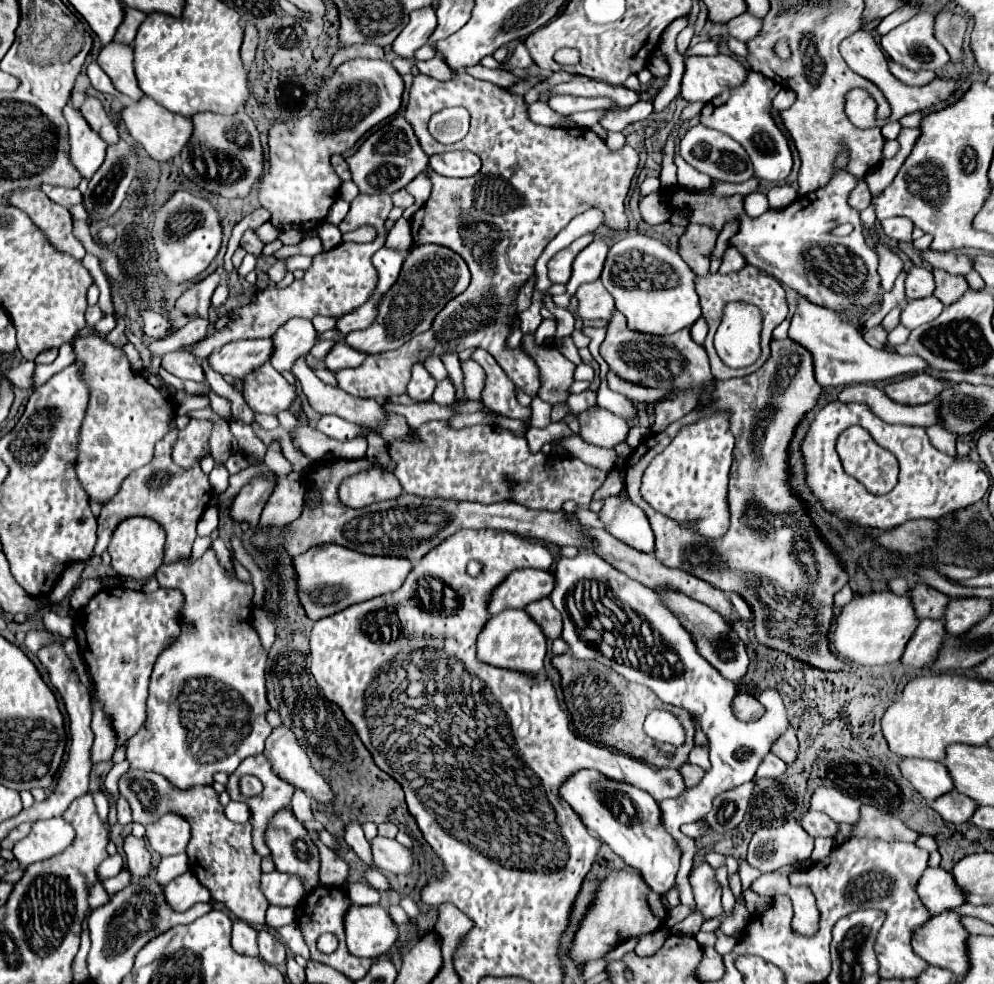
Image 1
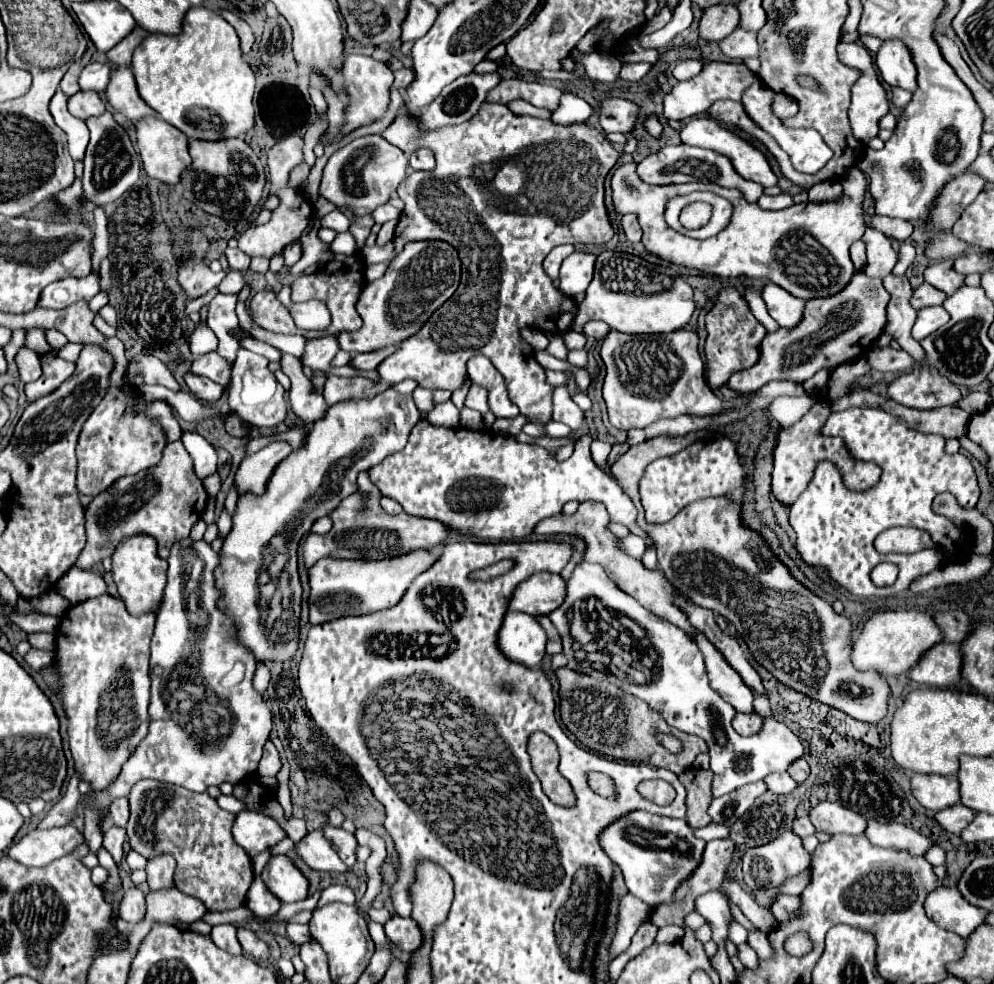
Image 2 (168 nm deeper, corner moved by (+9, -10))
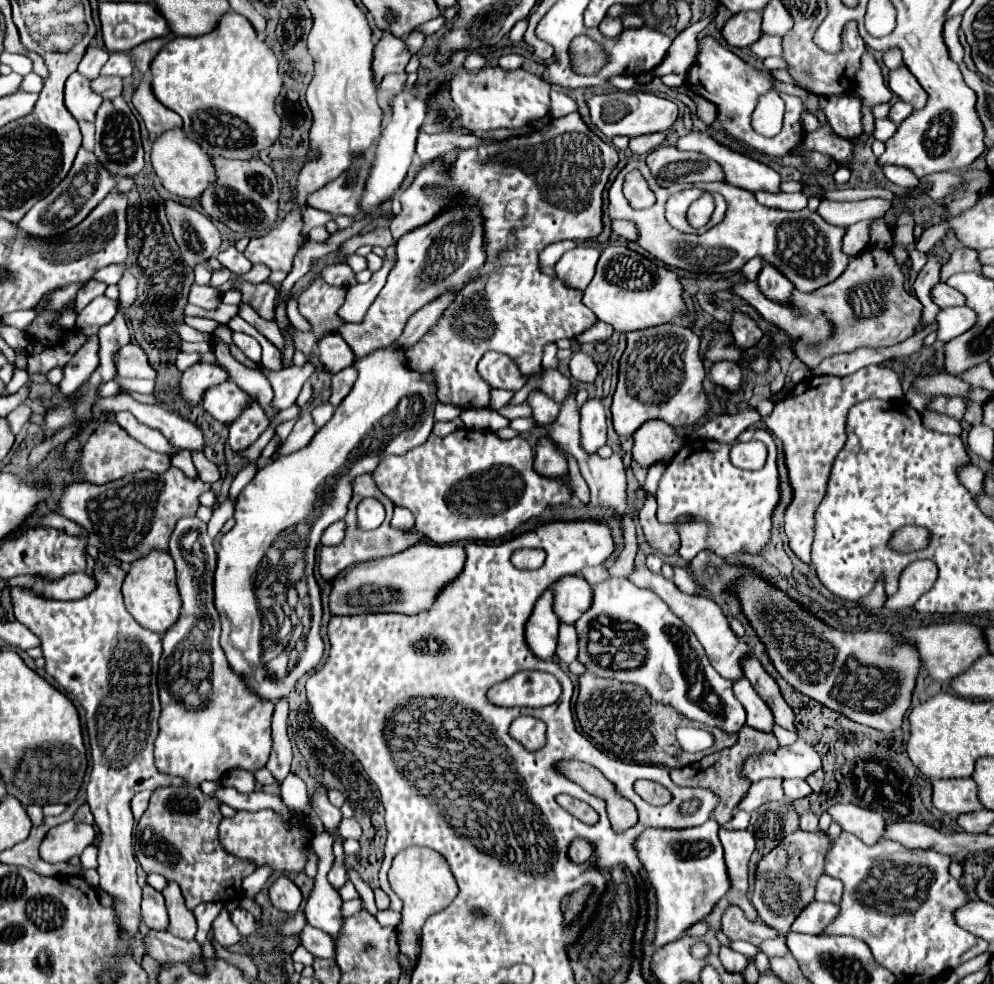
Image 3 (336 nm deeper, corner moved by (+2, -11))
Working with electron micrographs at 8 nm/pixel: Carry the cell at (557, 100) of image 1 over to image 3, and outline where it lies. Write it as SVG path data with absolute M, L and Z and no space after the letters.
M477 58L477 63L478 68L476 69L476 72L466 72L464 76L454 76L454 78L452 78L452 88L450 88L452 100L454 100L454 104L456 104L458 110L460 110L460 122L462 122L468 130L472 130L472 132L488 132L488 130L498 130L498 128L520 130L520 128L524 128L528 122L532 122L532 120L540 120L540 118L544 118L544 116L550 112L550 96L548 96L548 94L550 94L550 86L548 86L540 76L536 76L536 74L524 70L524 68L516 68L516 70L504 70L504 68L500 68L500 66L486 66L486 68L483 68L483 58L480 64Z

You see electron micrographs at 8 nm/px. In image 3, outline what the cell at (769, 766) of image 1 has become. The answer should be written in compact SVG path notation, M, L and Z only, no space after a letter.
M784 780L784 794L790 802L806 798L812 794L812 788L808 786L806 780Z

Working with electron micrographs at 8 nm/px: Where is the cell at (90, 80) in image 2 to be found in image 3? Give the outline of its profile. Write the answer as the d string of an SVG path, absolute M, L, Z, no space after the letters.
M112 52L110 54L110 60L104 64L102 68L102 76L130 76L134 72L134 64L132 64L132 58L126 54L126 52Z

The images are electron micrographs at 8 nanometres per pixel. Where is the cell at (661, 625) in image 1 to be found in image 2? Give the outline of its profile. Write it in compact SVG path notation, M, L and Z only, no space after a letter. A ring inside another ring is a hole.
M579 563L575 567L571 579L567 579L567 597L559 609L549 613L549 619L557 627L561 639L563 639L563 653L569 659L567 667L571 667L575 671L585 671L587 675L597 677L597 679L609 679L609 681L617 683L621 689L625 689L625 693L631 693L631 695L643 699L649 707L653 707L671 727L675 727L683 733L697 735L707 743L709 757L711 757L711 771L713 771L713 783L711 783L713 799L727 795L727 793L739 789L741 785L761 781L765 775L769 775L773 771L785 771L789 761L795 761L797 757L803 755L803 745L797 741L793 731L789 731L777 719L771 719L771 721L767 719L763 723L761 733L755 733L749 737L741 737L736 733L732 727L736 711L709 687L703 655L697 649L697 645L693 643L693 639L677 625L657 617L655 613L649 613L637 599L633 599L631 595L621 591L617 585L613 585L599 565ZM591 597L603 601L603 605L609 609L609 627L613 627L611 629L613 635L621 637L621 633L635 631L635 635L629 635L629 637L633 637L633 643L637 647L629 645L629 649L625 651L627 659L625 659L623 673L605 675L607 665L603 667L603 671L599 671L589 665L583 667L581 663L575 661L575 651L571 647L567 611L577 601L585 601Z

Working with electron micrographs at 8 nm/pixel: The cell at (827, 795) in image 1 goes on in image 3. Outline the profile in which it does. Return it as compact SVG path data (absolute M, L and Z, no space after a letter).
M836 804L828 808L828 814L832 816L832 820L840 822L844 832L856 834L868 846L874 846L884 838L886 820L874 810L866 810L856 804Z

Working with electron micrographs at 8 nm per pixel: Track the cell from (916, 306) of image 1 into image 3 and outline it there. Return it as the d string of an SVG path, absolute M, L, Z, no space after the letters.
M968 306L958 308L944 308L938 314L938 340L950 342L952 338L962 336L976 324L976 312Z

